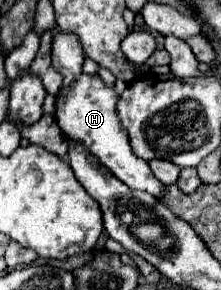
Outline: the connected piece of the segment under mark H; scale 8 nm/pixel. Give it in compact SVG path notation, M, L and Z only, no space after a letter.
M81 75L61 97L59 97L59 107L57 107L57 123L61 131L79 143L83 143L117 179L121 179L125 185L147 191L153 197L163 197L165 187L163 183L151 173L147 161L141 161L133 151L129 149L129 141L125 137L125 129L121 129L117 121L117 101L119 97L115 95L113 87L105 87L99 77L89 77Z

